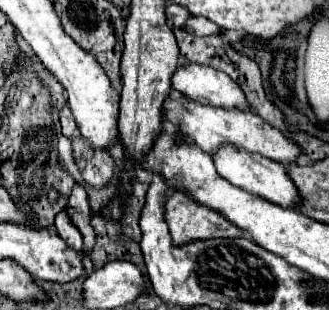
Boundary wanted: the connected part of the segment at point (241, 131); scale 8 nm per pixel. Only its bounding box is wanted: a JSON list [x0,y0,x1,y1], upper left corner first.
[164,97,302,165]

